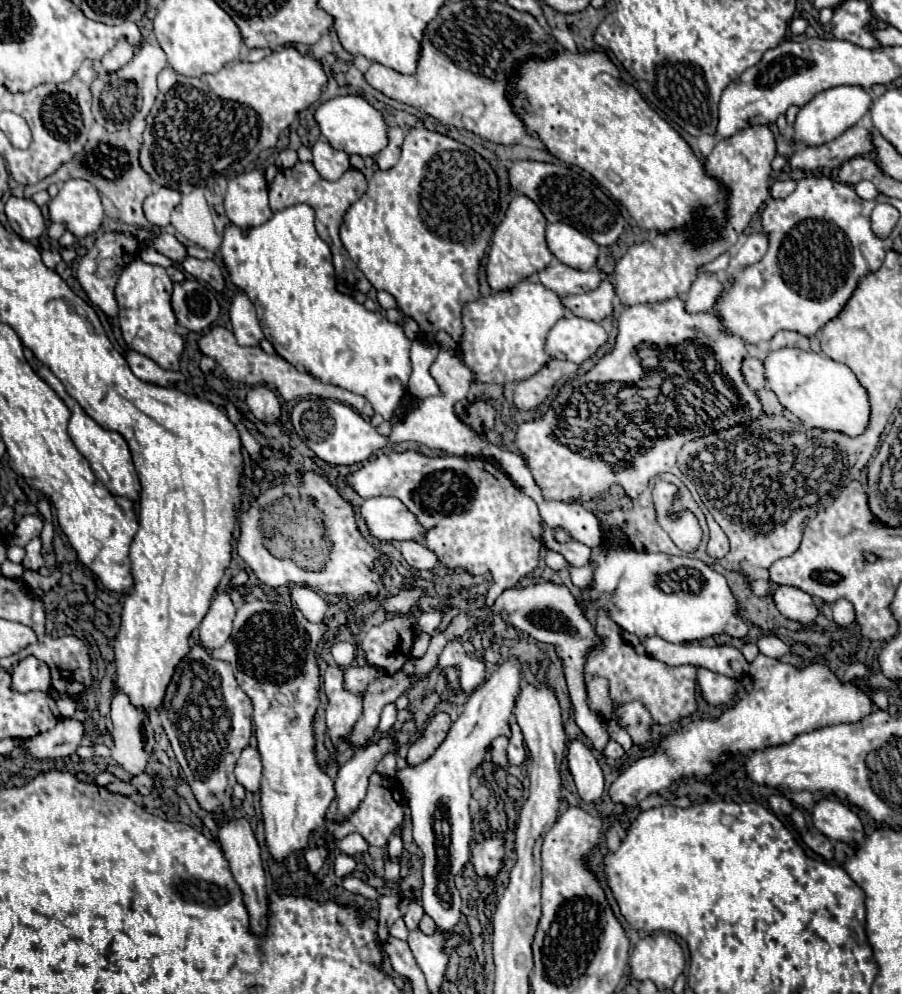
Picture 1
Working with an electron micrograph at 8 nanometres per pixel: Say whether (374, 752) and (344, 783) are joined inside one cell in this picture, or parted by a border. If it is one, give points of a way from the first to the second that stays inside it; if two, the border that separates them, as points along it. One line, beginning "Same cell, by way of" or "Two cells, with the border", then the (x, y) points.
Same cell, by way of (356, 767)

